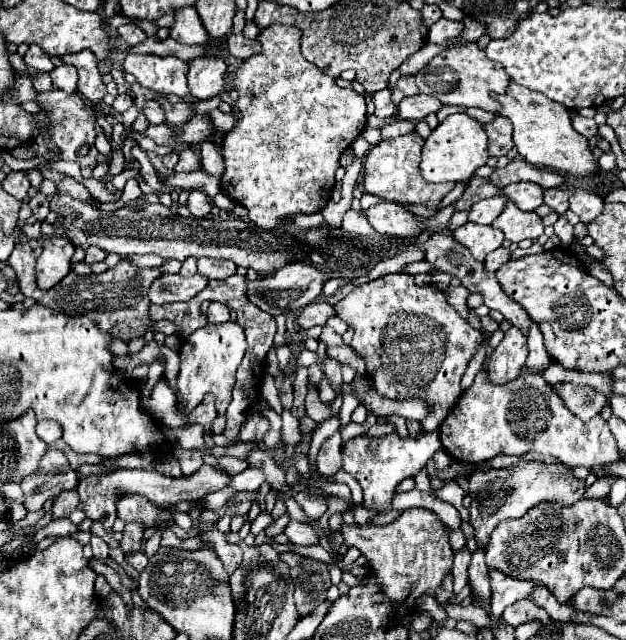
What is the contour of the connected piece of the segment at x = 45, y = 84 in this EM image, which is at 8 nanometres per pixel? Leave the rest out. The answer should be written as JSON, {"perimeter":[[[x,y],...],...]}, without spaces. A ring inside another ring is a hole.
{"perimeter":[[[28,66],[29,73],[33,74],[32,82],[34,88],[39,92],[55,90],[56,87],[51,83],[51,78],[48,72],[39,72],[35,68]]]}

